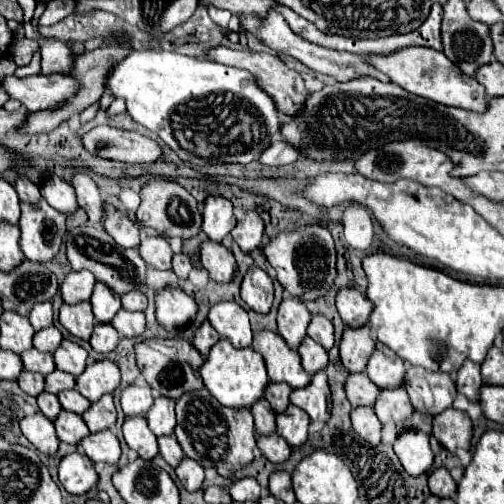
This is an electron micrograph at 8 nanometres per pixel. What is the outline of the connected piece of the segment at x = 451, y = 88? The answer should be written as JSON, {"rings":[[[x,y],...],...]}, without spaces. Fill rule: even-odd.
{"rings":[[[406,47],[402,51],[394,51],[394,55],[366,55],[366,59],[370,59],[374,67],[386,73],[392,83],[400,85],[404,91],[410,91],[412,95],[478,113],[486,109],[488,101],[484,87],[476,79],[464,75],[442,51],[434,51],[432,47]]]}

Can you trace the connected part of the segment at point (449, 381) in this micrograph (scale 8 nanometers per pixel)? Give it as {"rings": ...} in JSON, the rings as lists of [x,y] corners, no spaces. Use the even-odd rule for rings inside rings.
{"rings":[[[408,367],[406,391],[418,411],[434,417],[452,407],[456,383],[448,373],[432,373],[422,367]]]}

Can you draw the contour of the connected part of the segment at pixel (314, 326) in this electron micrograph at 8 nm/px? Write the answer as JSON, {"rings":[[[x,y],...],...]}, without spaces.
{"rings":[[[314,315],[308,327],[308,335],[318,341],[326,351],[330,351],[334,347],[334,325],[322,317],[322,315]]]}

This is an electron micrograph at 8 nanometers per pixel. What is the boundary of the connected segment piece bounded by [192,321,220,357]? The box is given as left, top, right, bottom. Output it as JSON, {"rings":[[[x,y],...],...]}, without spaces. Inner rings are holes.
{"rings":[[[202,323],[202,327],[196,331],[192,345],[202,353],[202,357],[206,357],[206,353],[210,353],[210,347],[214,347],[214,343],[220,341],[220,335],[210,327],[210,323]]]}

